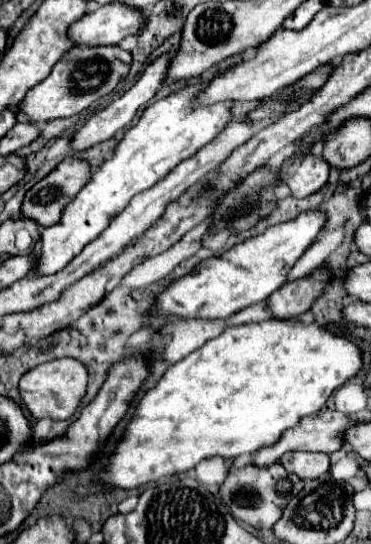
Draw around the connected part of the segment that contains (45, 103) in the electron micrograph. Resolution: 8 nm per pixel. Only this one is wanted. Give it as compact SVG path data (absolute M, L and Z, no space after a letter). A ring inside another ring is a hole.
M73 47L55 63L55 67L51 69L51 73L45 81L37 83L35 87L31 87L27 91L23 101L17 105L17 117L21 115L29 123L45 123L45 121L51 121L51 119L73 117L73 115L81 113L83 109L87 109L99 97L109 95L117 87L117 83L127 77L129 67L131 67L131 53L123 51L121 47Z

